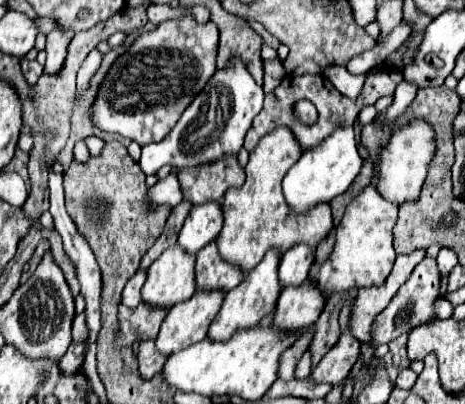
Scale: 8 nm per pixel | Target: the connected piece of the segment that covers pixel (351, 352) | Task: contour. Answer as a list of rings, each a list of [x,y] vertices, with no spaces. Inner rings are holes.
[[[348,300],[340,310],[340,338],[334,344],[334,348],[322,358],[322,362],[312,372],[312,380],[316,382],[328,382],[328,384],[340,384],[352,366],[356,364],[360,356],[360,342],[350,332],[350,314],[352,314],[354,300]]]

